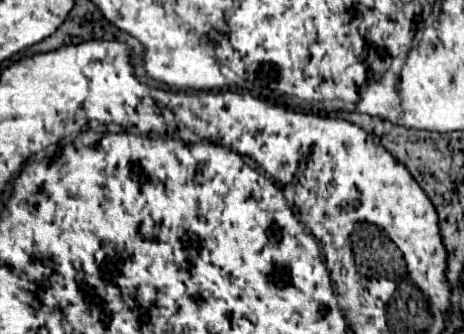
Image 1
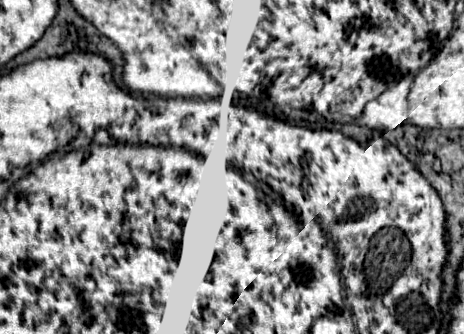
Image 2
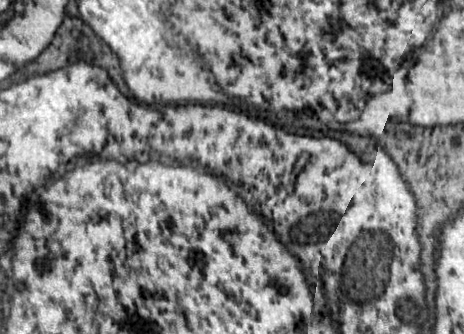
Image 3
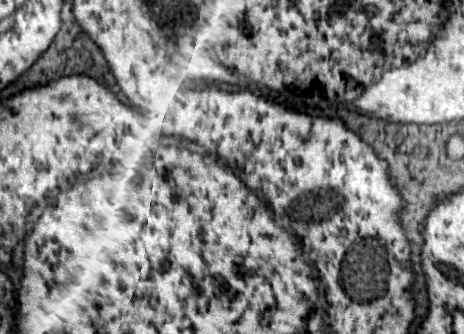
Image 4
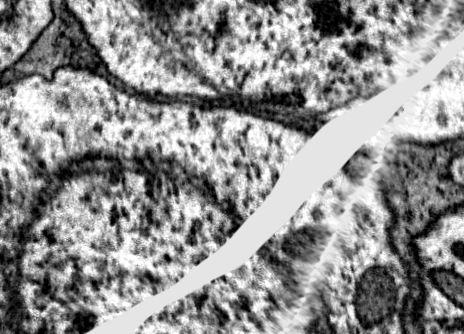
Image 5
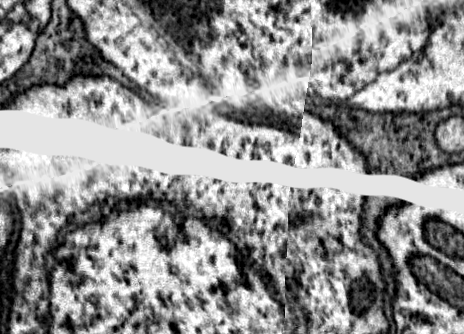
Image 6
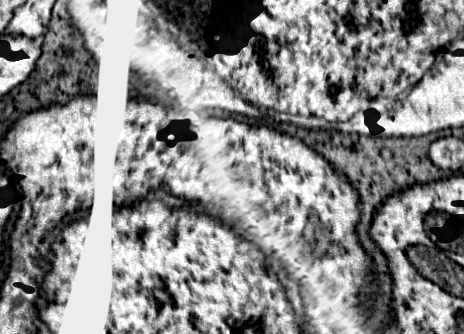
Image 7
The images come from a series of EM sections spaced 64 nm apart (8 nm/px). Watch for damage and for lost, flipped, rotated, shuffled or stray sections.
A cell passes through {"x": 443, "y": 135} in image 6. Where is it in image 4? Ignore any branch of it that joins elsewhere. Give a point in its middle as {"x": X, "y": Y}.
{"x": 457, "y": 148}

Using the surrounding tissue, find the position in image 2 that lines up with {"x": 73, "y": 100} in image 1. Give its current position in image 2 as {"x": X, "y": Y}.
{"x": 64, "y": 106}

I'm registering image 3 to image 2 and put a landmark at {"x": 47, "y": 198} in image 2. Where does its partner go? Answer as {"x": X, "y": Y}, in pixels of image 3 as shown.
{"x": 63, "y": 205}

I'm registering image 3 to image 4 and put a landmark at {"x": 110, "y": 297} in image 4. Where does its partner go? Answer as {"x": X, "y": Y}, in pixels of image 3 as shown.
{"x": 105, "y": 303}

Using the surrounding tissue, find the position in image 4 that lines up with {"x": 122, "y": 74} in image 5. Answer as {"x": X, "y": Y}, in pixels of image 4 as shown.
{"x": 133, "y": 94}

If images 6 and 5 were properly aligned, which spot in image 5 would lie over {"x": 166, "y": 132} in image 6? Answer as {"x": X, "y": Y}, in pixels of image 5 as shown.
{"x": 142, "y": 133}

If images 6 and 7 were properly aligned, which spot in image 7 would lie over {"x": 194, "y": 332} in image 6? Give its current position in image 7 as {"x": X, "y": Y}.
{"x": 211, "y": 316}

